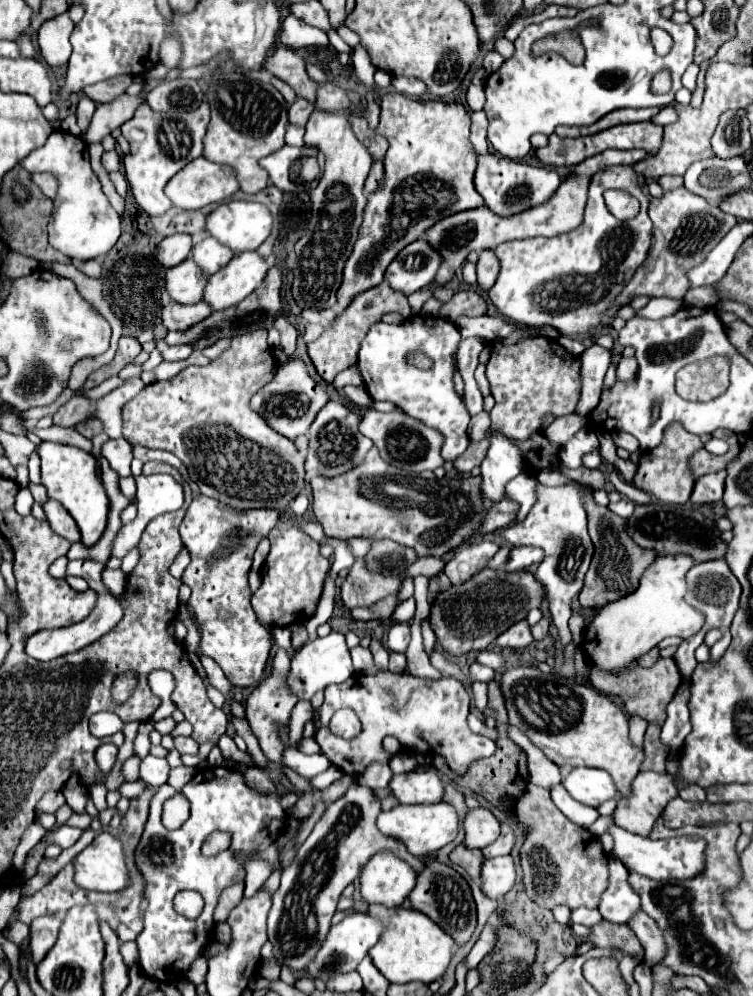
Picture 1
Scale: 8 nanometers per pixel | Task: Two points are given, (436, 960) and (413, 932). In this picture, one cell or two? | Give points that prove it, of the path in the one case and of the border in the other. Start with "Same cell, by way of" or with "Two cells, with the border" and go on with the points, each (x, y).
Same cell, by way of (424, 943)

